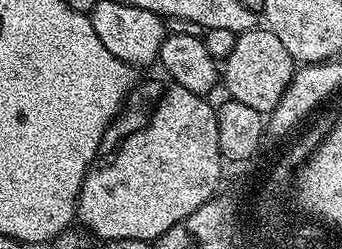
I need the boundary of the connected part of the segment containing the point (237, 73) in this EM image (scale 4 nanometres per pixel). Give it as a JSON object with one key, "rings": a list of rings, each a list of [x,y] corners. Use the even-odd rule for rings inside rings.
{"rings":[[[257,26],[249,32],[239,33],[234,50],[230,50],[228,57],[222,61],[222,88],[228,91],[227,95],[231,99],[267,114],[274,110],[274,106],[278,106],[282,94],[286,94],[286,86],[290,86],[293,71],[293,58],[286,46],[282,46],[278,34],[266,26]]]}

